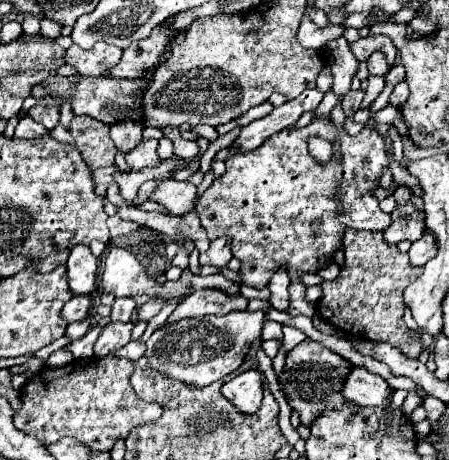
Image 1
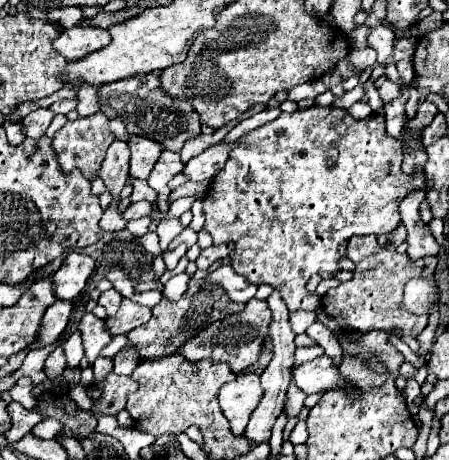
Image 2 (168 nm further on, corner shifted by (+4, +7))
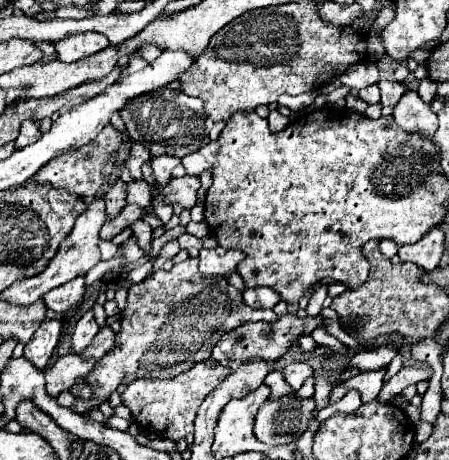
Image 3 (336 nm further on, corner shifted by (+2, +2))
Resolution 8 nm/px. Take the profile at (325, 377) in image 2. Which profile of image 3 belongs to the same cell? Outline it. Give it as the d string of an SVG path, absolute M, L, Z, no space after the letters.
M305 362L289 364L289 366L285 366L281 372L283 372L283 378L287 380L287 384L289 384L293 390L299 390L299 388L303 386L303 382L313 374L313 370L309 368L309 364L305 364Z

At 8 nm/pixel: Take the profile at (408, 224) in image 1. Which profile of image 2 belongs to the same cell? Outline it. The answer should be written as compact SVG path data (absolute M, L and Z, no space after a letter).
M401 223L395 231L385 233L385 235L379 235L379 245L381 245L381 247L395 249L397 245L401 245L401 243L405 241L405 237L407 237L407 229L405 229L405 225Z

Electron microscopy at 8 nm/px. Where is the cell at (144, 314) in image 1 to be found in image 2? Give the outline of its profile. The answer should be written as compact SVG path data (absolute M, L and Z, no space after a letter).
M123 299L121 309L115 317L107 317L109 331L119 335L119 333L129 333L131 329L143 325L151 317L151 309L139 303L133 303L129 299Z

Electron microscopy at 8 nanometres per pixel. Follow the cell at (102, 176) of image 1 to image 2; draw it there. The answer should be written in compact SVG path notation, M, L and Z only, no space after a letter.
M115 139L107 151L105 161L101 163L99 177L105 181L111 195L119 201L119 193L125 187L129 173L129 145L125 141Z

